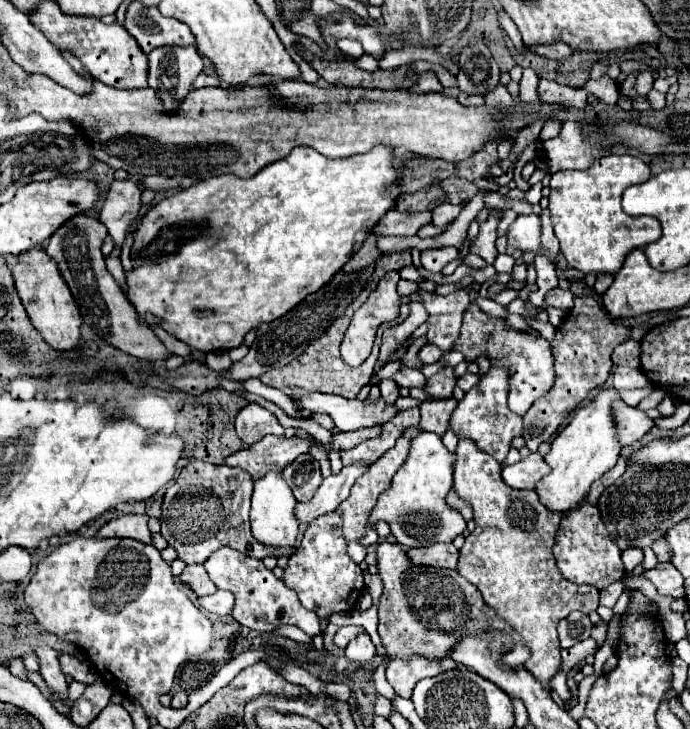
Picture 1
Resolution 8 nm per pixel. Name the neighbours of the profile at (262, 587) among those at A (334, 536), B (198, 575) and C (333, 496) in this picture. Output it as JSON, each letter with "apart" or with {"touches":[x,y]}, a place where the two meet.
{"A":{"touches":[299,599]},"B":{"touches":[209,576]},"C":"apart"}

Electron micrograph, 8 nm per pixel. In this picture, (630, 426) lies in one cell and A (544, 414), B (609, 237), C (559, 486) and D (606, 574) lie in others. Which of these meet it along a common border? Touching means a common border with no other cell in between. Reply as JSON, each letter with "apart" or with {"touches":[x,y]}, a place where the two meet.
{"A":"apart","B":"apart","C":{"touches":[614,422]},"D":"apart"}

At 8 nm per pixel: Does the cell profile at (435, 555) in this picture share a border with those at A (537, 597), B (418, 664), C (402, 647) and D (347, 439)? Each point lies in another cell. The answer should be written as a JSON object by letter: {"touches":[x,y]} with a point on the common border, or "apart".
{"A":{"touches":[457,559]},"B":"apart","C":{"touches":[425,565]},"D":"apart"}

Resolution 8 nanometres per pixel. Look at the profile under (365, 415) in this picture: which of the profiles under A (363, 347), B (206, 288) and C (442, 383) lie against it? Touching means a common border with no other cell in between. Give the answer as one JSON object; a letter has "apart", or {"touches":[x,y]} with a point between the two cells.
{"A":"apart","B":"apart","C":"apart"}

